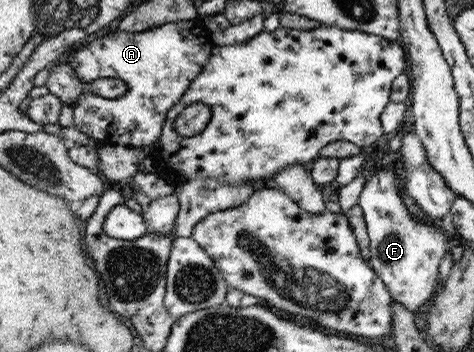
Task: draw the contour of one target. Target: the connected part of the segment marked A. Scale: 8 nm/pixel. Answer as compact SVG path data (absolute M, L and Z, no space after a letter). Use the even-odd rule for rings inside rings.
M201 19L191 21L168 23L141 33L121 31L118 29L97 38L88 46L76 51L70 56L68 63L77 70L78 76L83 81L94 82L103 78L122 79L129 84L129 91L120 98L109 99L105 96L95 96L91 91L86 91L75 108L75 125L98 139L105 146L151 146L162 139L168 115L192 89L193 82L205 71L209 58L212 57L211 32L205 28Z

